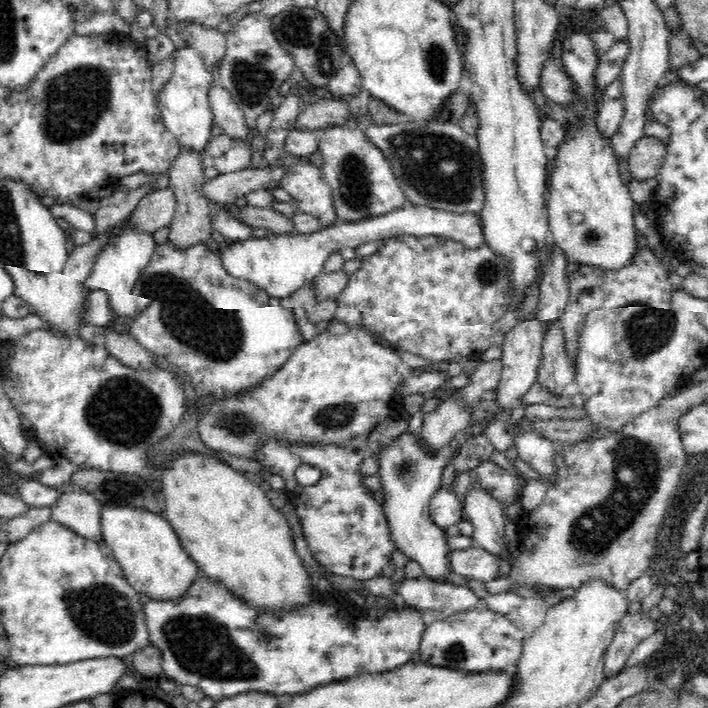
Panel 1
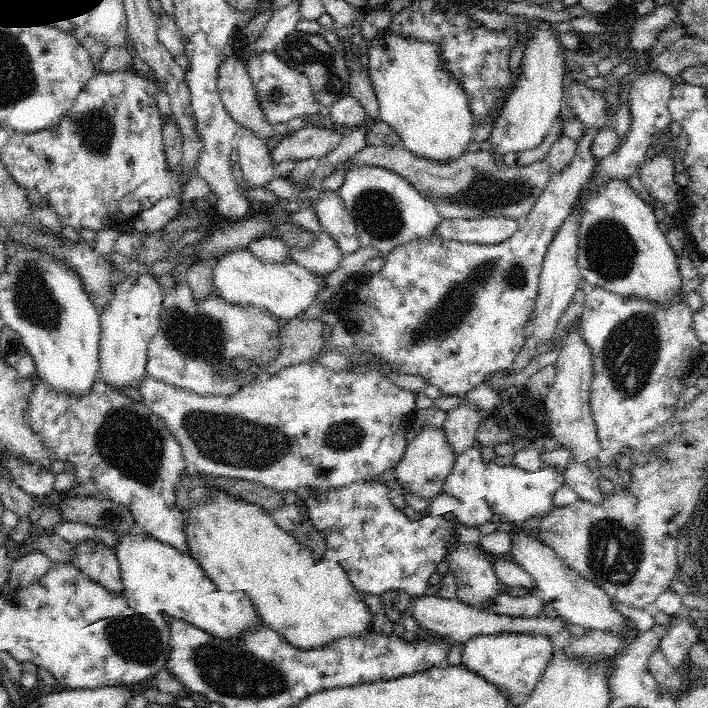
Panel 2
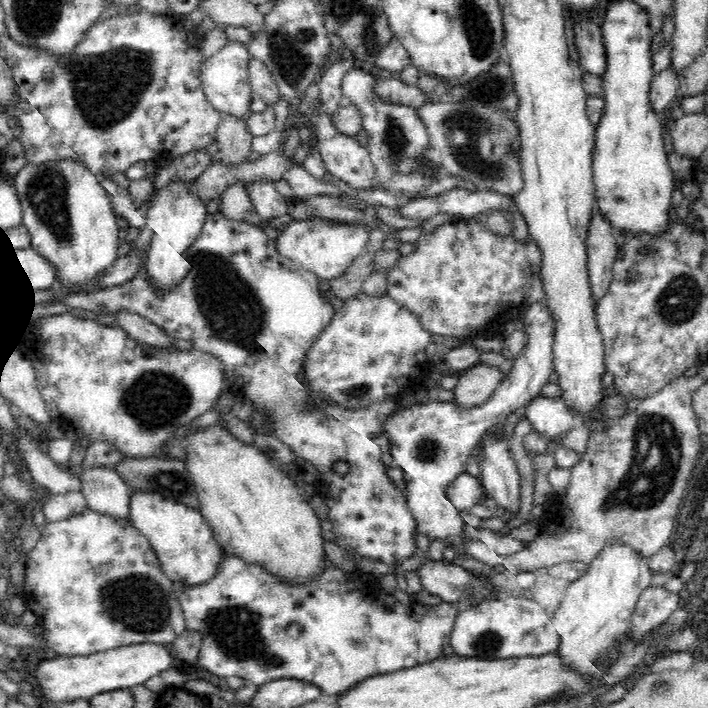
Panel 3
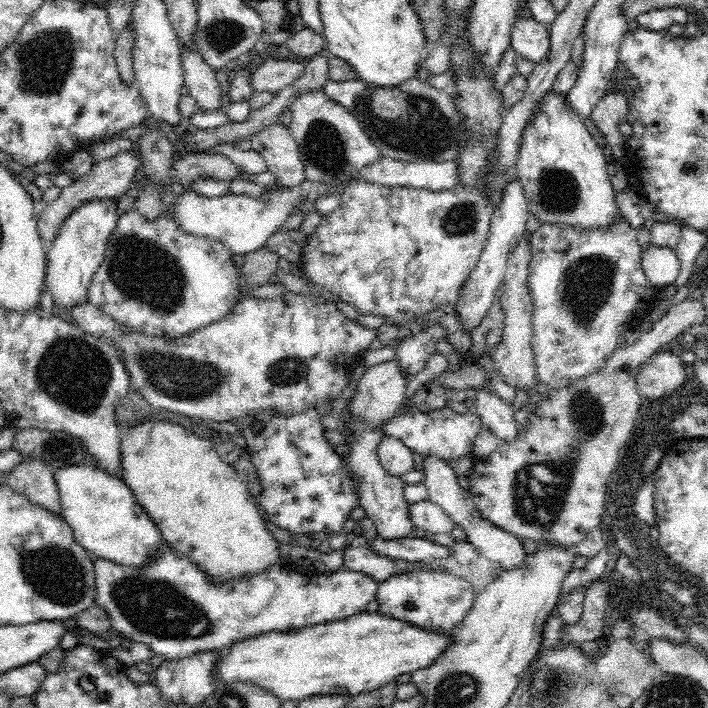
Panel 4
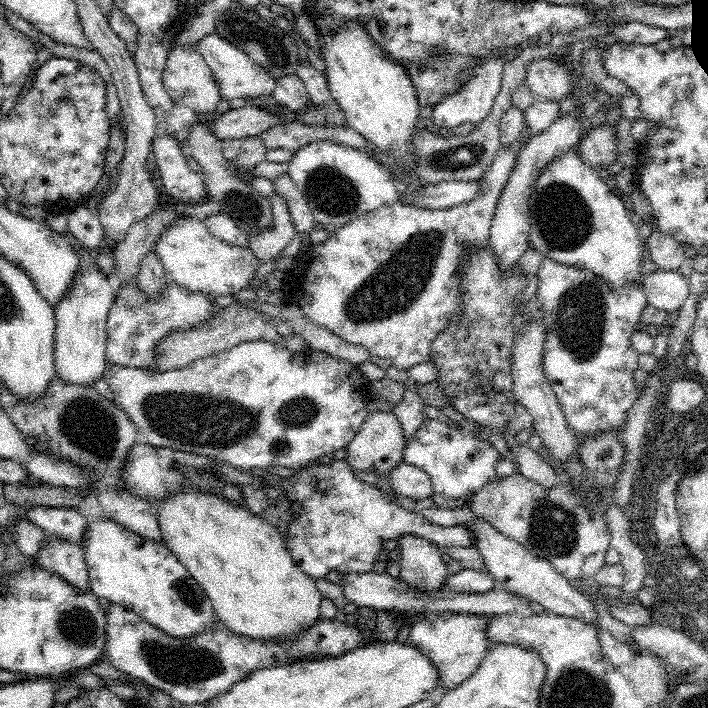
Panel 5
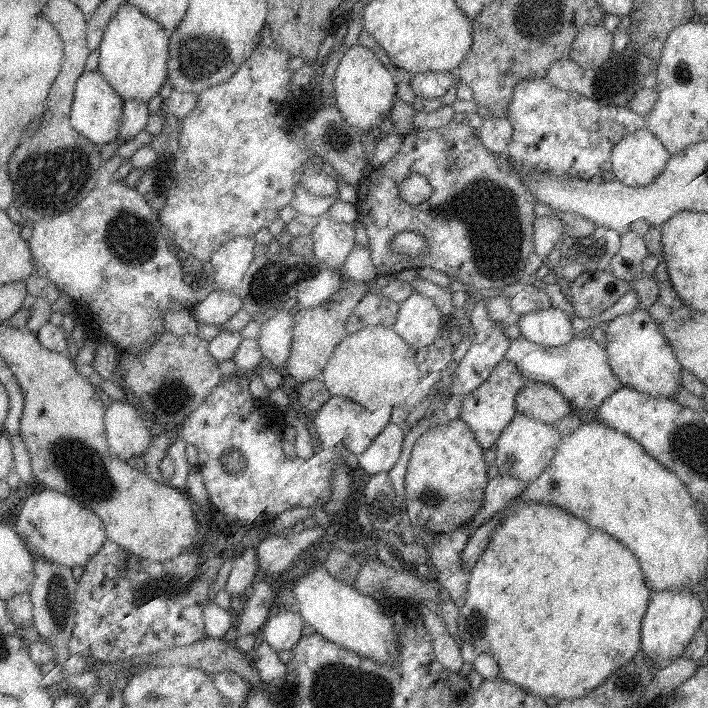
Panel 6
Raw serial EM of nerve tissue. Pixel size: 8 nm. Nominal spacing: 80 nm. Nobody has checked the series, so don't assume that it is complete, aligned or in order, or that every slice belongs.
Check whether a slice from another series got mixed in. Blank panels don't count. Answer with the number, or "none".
6

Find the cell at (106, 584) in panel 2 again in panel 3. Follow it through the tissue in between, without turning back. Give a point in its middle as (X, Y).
(104, 492)

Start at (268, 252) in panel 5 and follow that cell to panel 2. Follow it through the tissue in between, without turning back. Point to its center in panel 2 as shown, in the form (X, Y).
(325, 257)

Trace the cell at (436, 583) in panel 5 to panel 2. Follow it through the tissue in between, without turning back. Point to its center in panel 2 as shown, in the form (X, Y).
(478, 585)

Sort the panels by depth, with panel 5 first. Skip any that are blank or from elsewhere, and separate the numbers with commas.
5, 2, 4, 1, 3

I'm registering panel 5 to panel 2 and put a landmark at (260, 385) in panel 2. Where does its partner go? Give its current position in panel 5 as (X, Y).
(215, 360)

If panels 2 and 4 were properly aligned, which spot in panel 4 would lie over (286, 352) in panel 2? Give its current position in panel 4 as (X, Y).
(233, 289)

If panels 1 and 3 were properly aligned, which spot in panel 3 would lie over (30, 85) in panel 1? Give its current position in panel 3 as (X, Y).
(74, 67)

